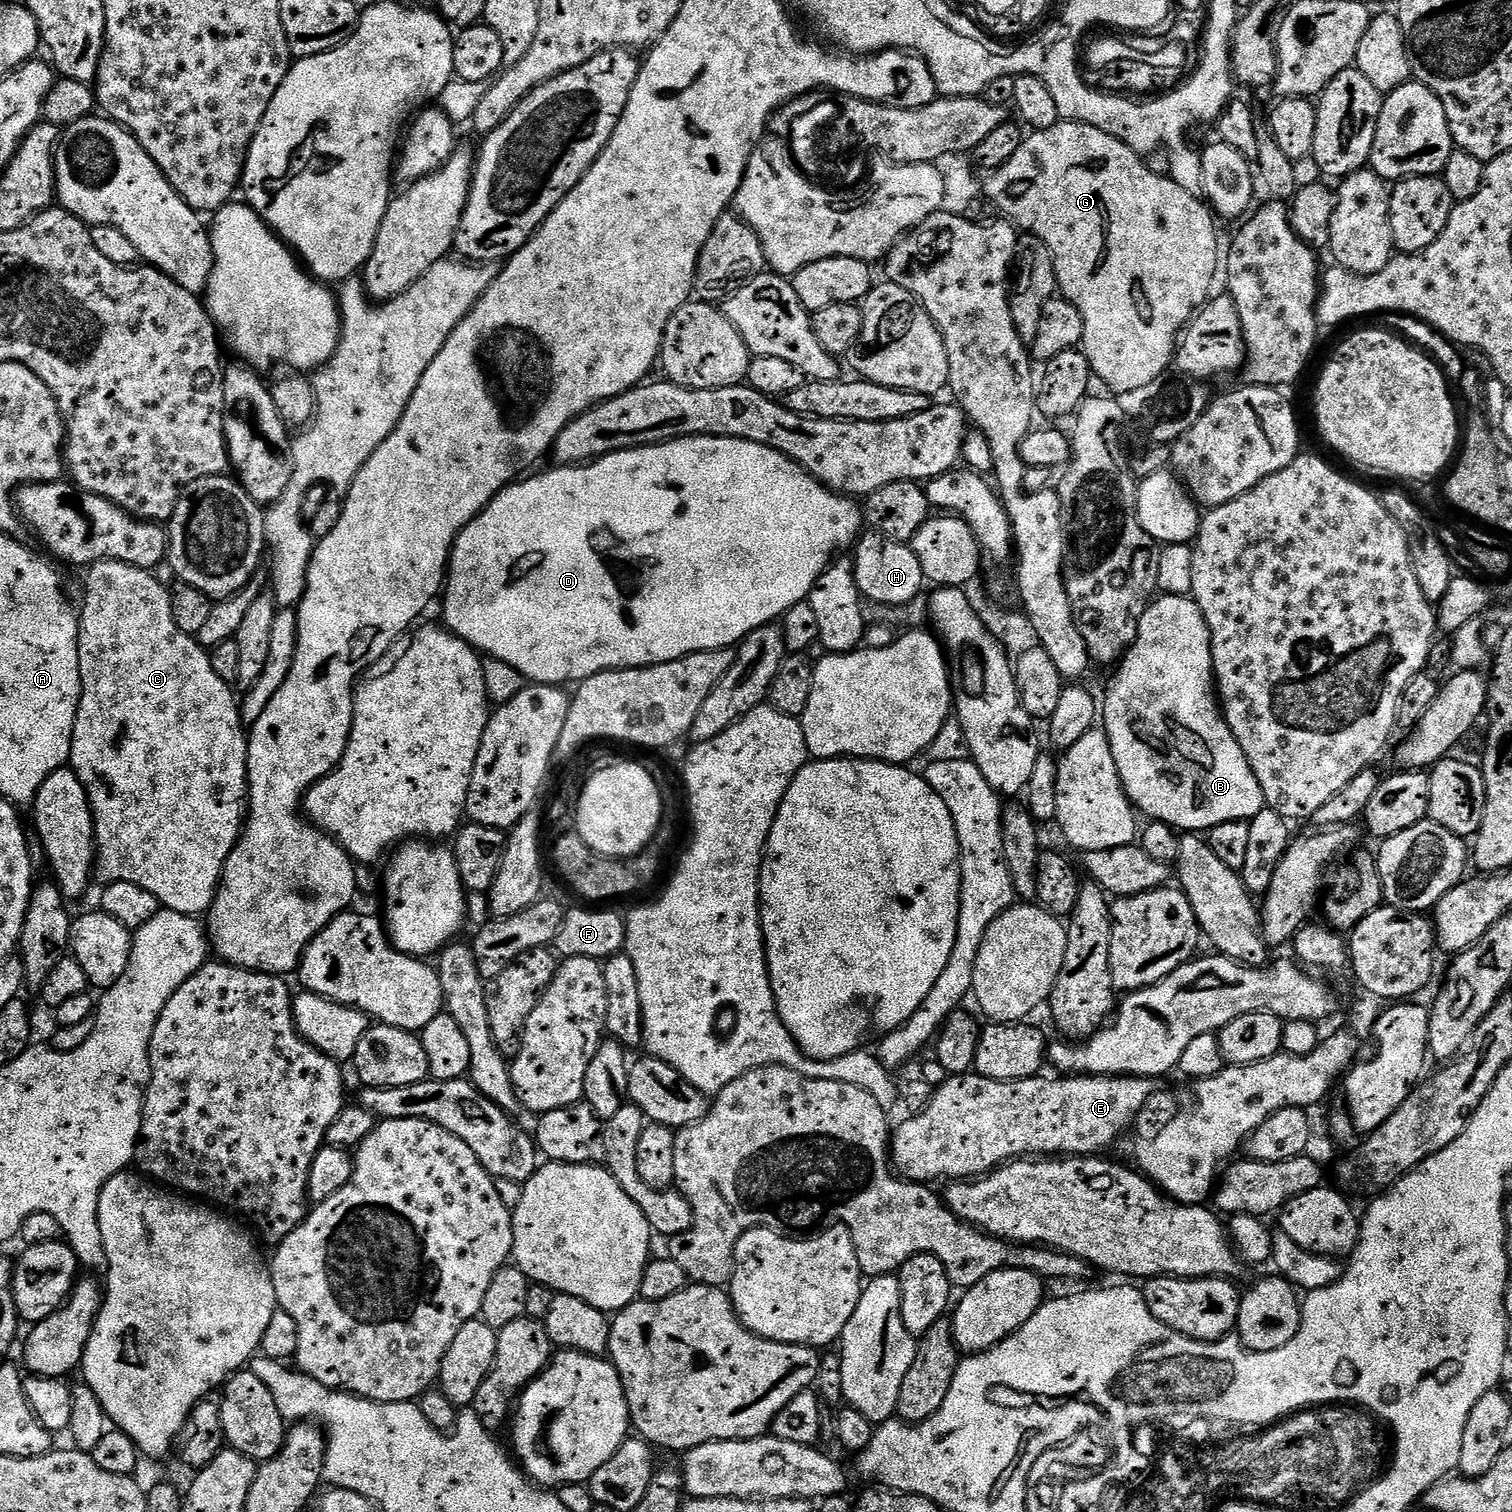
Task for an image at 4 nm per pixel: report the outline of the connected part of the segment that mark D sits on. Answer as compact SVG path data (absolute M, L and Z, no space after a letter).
M684 436L665 444L647 444L645 448L606 454L590 464L552 466L541 476L531 476L503 488L458 534L442 589L442 624L485 657L514 666L525 681L533 684L575 685L614 668L645 668L695 652L739 645L754 630L769 627L783 618L790 606L805 603L834 557L843 553L840 552L843 548L851 549L862 532L862 508L855 499L825 488L786 454L742 438Z

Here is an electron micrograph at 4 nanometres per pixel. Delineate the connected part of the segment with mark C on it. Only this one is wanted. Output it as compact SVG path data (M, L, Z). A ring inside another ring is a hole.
M103 560L97 564L91 565L87 569L88 577L84 580L84 609L79 609L80 617L80 641L78 642L78 658L80 659L80 673L82 674L82 698L78 706L78 714L74 722L74 734L72 735L72 759L70 767L76 773L81 782L84 783L88 790L88 804L92 807L92 821L96 827L96 858L94 861L94 876L101 885L113 884L114 882L134 882L134 886L142 886L142 890L150 890L150 894L154 894L154 898L158 898L158 902L164 907L174 910L178 914L186 914L187 916L203 917L211 908L216 890L220 887L220 875L224 869L226 858L230 858L230 850L234 850L234 846L240 841L240 833L244 827L246 819L246 801L248 798L248 738L246 735L246 725L240 719L240 705L238 696L235 696L233 685L222 682L222 678L218 678L218 674L214 674L214 666L212 665L212 657L200 644L195 636L188 636L182 630L178 630L178 626L174 622L174 610L172 609L172 594L167 587L163 588L158 581L155 580L153 573L147 568L139 568L138 566L130 566L126 562L118 562L117 560Z

